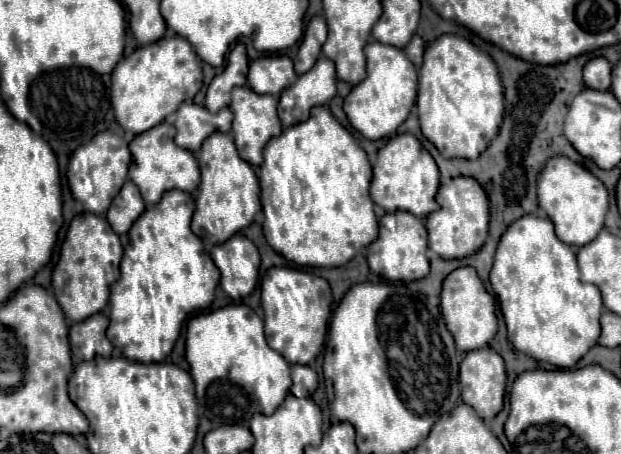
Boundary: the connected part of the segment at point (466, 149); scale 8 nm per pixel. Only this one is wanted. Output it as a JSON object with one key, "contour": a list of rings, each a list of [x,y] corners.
{"contour":[[[445,34],[439,36],[435,42],[431,42],[425,48],[423,64],[419,70],[419,86],[417,86],[417,114],[421,122],[423,136],[435,144],[435,148],[447,156],[447,158],[469,158],[475,160],[487,144],[497,134],[501,120],[503,120],[503,86],[497,72],[495,62],[491,56],[477,46],[473,46],[469,40]]]}

